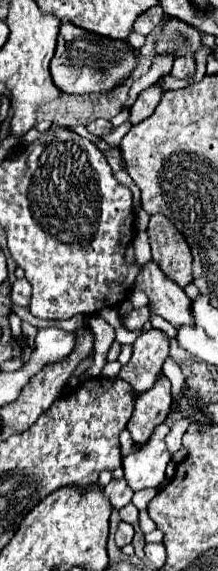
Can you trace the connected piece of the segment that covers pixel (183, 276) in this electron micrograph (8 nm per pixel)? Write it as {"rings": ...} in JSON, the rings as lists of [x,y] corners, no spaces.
{"rings":[[[155,214],[149,220],[147,232],[153,250],[153,260],[161,266],[161,270],[181,288],[189,284],[193,280],[191,252],[181,232],[163,214]]]}

